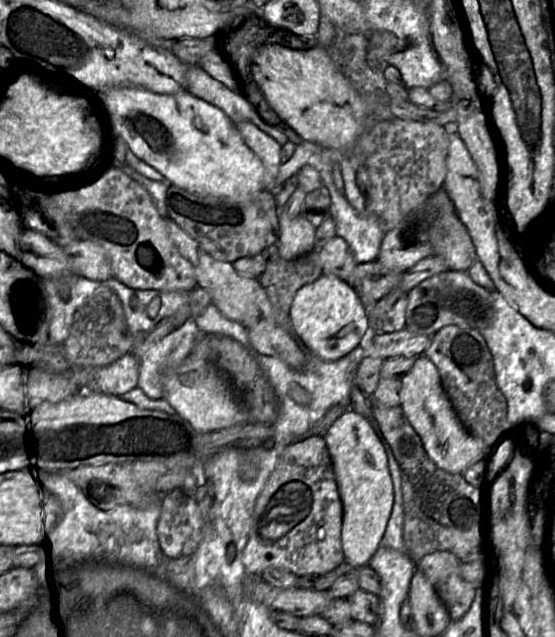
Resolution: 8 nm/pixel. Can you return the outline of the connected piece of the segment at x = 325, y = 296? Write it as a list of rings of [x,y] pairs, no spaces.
[[[322,274],[296,292],[290,307],[288,327],[311,354],[324,361],[336,361],[367,339],[368,309],[347,281]]]

